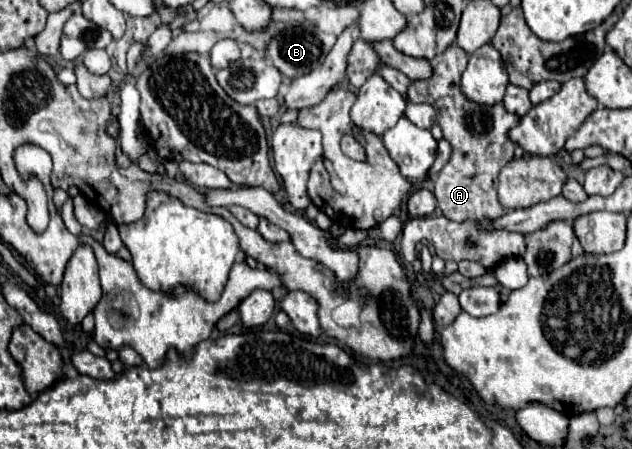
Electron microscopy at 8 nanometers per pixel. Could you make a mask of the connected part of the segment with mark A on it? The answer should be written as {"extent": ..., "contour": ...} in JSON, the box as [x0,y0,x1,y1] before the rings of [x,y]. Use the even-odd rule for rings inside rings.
{"extent":[406,43,520,221],"contour":[[[452,43],[444,53],[436,55],[432,65],[432,77],[412,81],[406,93],[406,99],[412,103],[430,103],[438,113],[438,125],[442,127],[444,139],[452,145],[452,157],[444,169],[434,179],[434,195],[444,217],[450,221],[476,221],[480,217],[496,219],[504,215],[504,207],[496,197],[496,181],[500,169],[512,159],[514,143],[508,137],[508,131],[518,125],[520,117],[508,113],[502,103],[492,107],[468,101],[460,91],[460,75],[466,69],[468,55],[456,43]],[[492,143],[502,145],[502,157],[490,159],[486,153]]]}

